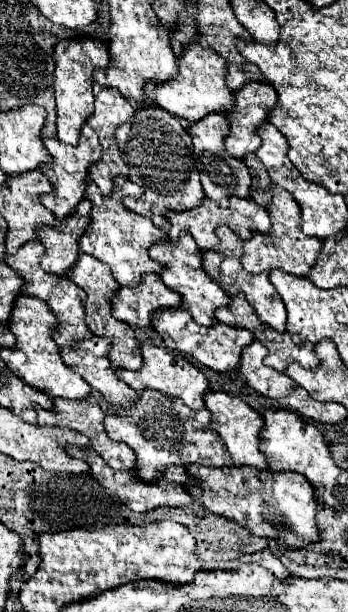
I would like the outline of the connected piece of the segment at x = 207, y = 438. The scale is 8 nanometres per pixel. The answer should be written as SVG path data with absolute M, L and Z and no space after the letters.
M141 391L139 399L123 409L123 411L107 411L105 413L105 431L109 439L127 443L137 461L137 477L145 481L157 479L165 471L167 465L209 465L209 467L223 467L233 465L231 455L225 451L225 445L219 441L219 435L213 433L207 425L211 423L209 409L193 411L181 399L173 399L169 395L161 395L159 391Z

